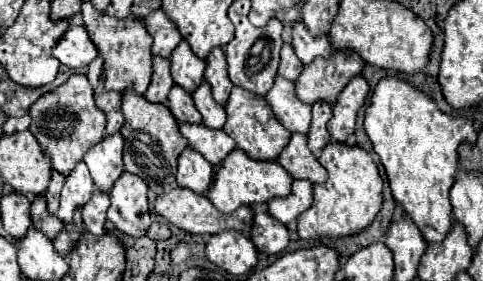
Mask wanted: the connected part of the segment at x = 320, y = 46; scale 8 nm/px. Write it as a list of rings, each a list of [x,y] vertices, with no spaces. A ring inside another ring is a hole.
[[[299,20],[299,22],[295,22],[293,26],[291,26],[291,34],[293,34],[293,48],[295,48],[295,54],[299,56],[299,60],[303,62],[303,64],[307,64],[307,62],[313,62],[315,58],[319,58],[319,56],[323,56],[323,58],[329,58],[331,56],[331,42],[329,42],[329,36],[327,34],[319,34],[319,38],[317,36],[313,36],[309,30],[307,30],[307,26],[303,24],[303,20]]]

